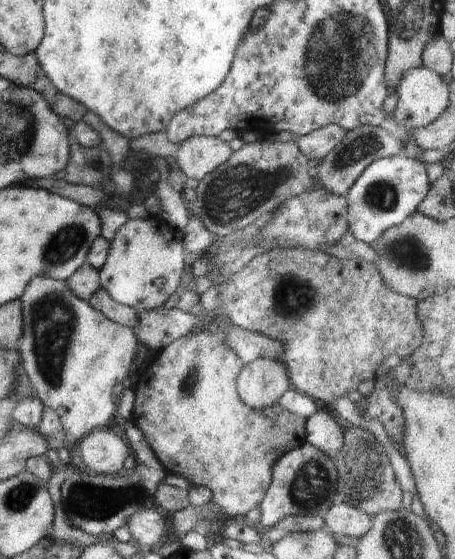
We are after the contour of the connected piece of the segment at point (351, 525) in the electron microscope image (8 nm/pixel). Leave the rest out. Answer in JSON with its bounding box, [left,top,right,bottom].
[323,503,372,539]

